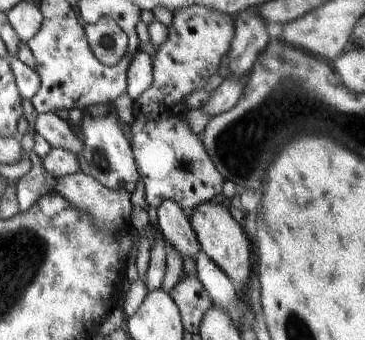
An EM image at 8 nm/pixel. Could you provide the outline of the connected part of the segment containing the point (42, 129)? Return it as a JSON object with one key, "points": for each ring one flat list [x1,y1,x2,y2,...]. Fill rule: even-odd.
{"points":[[57,112,39,114,35,131,51,148,61,148,74,154,83,153,85,145,80,140,76,128,69,124,65,115]]}

